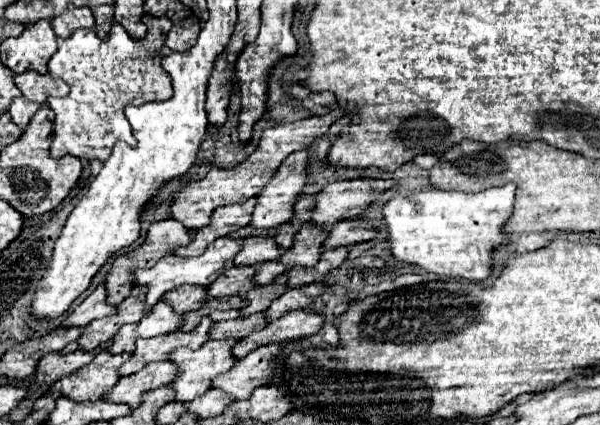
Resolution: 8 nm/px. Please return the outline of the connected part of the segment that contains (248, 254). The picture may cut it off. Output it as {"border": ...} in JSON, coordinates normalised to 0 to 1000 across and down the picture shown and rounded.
{"border":[[[415,558],[405,567],[392,624],[432,624],[468,605],[468,586],[455,558]]]}

